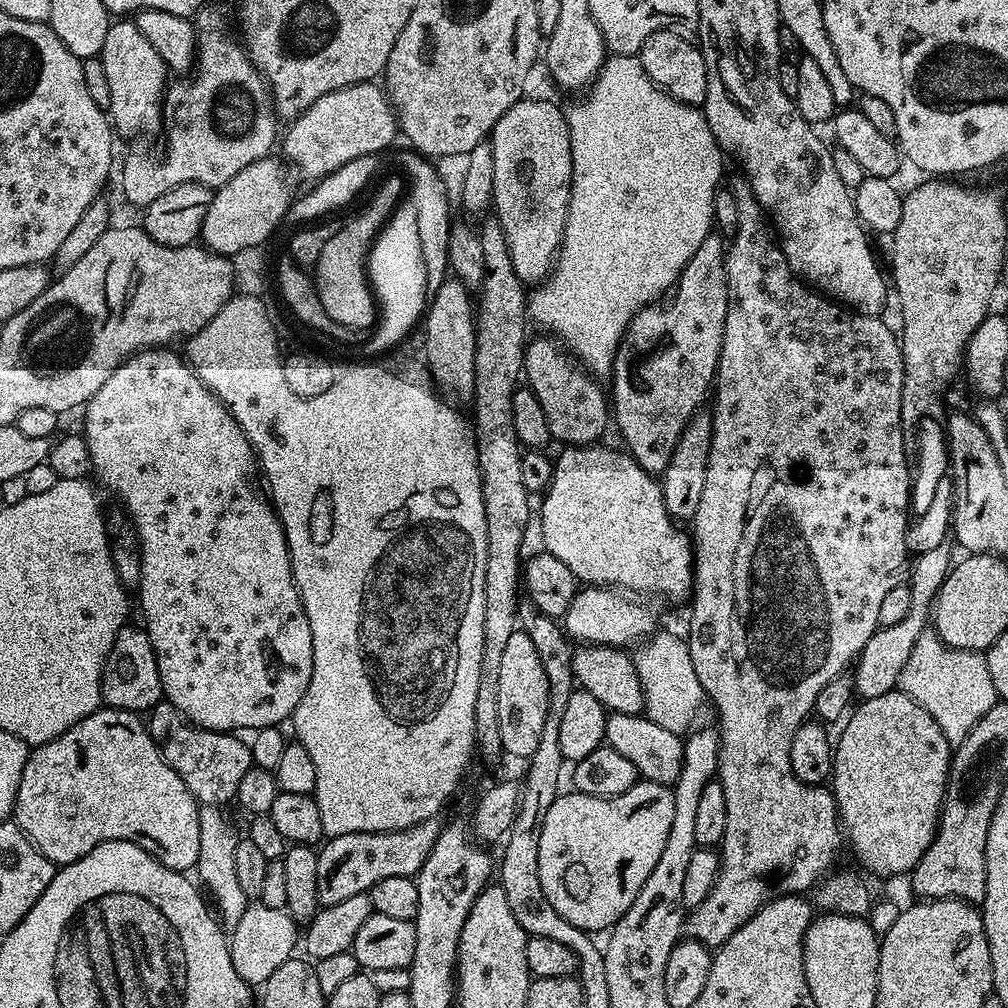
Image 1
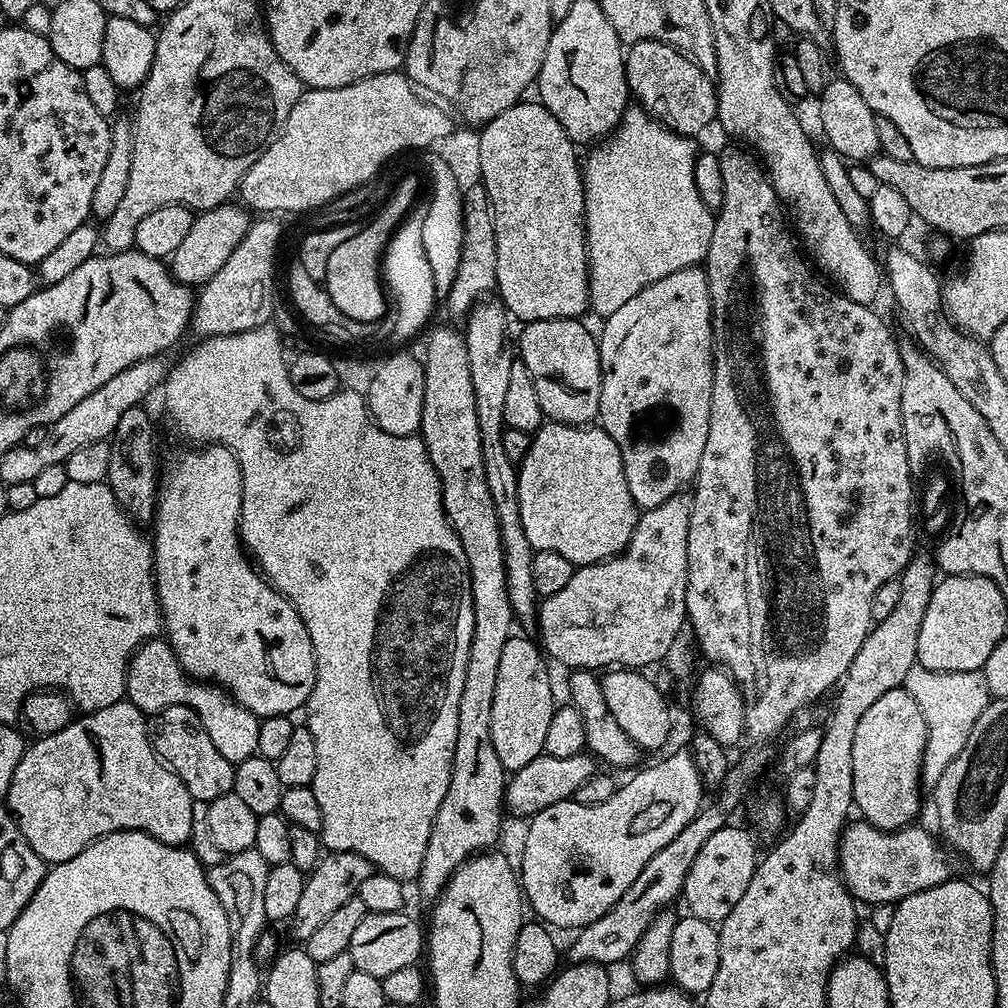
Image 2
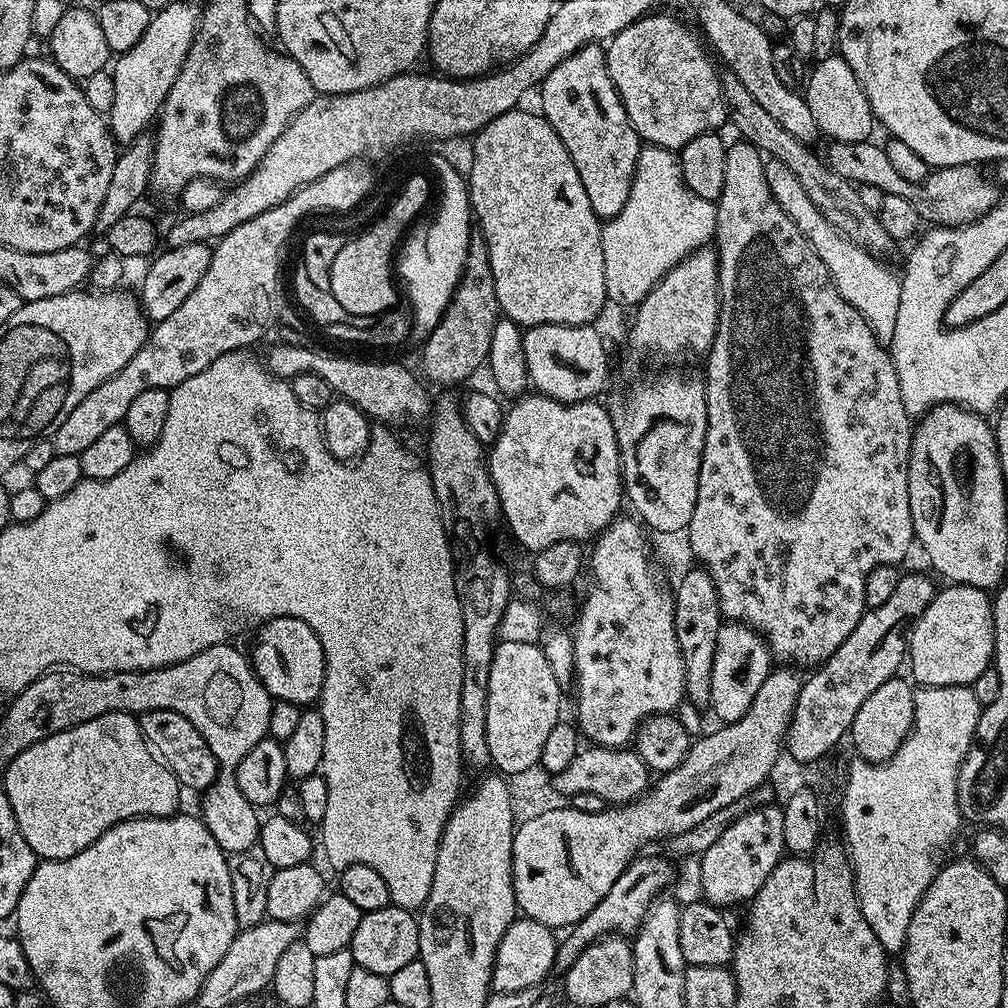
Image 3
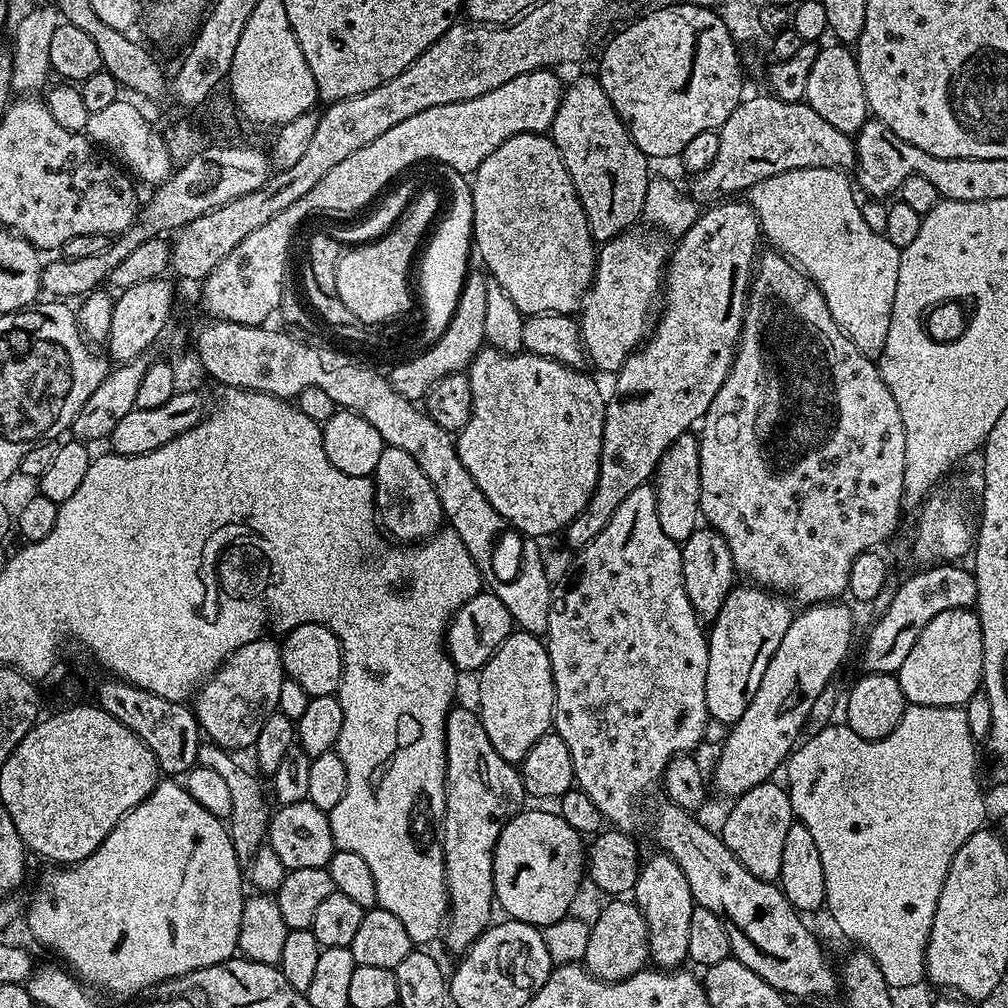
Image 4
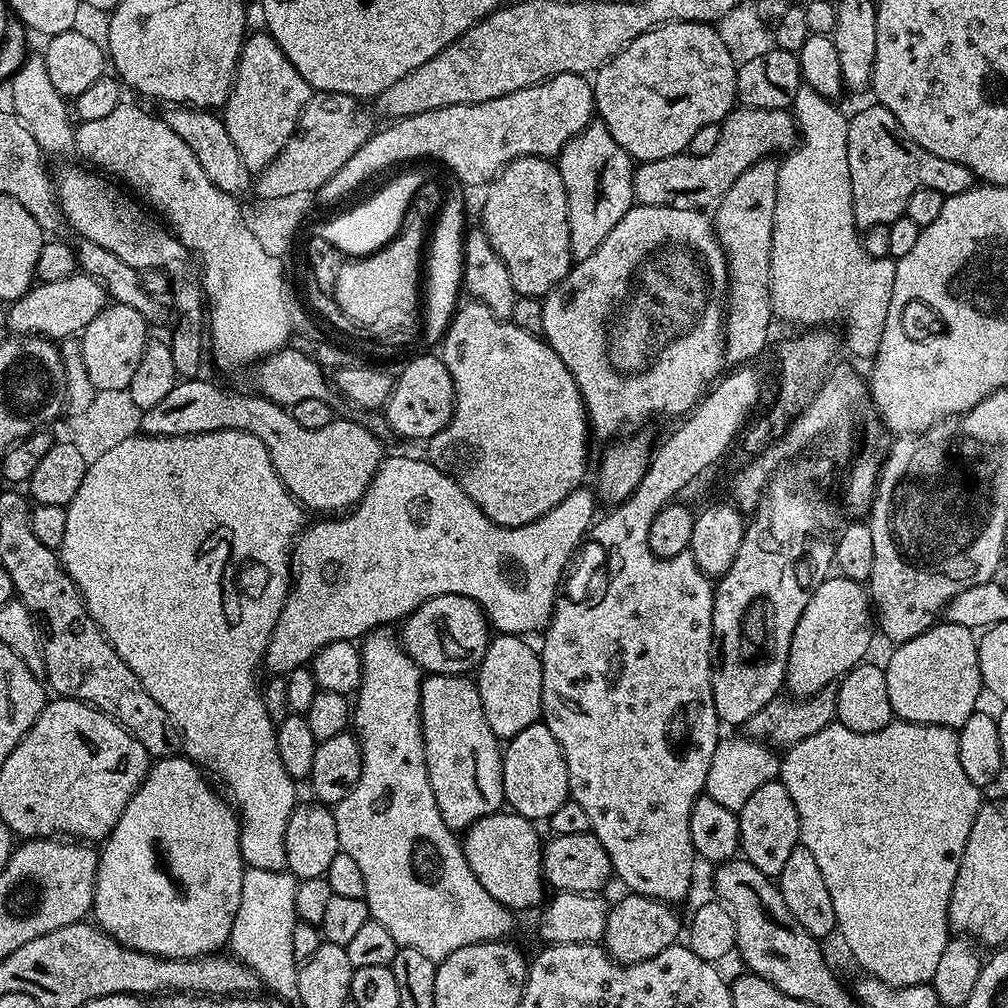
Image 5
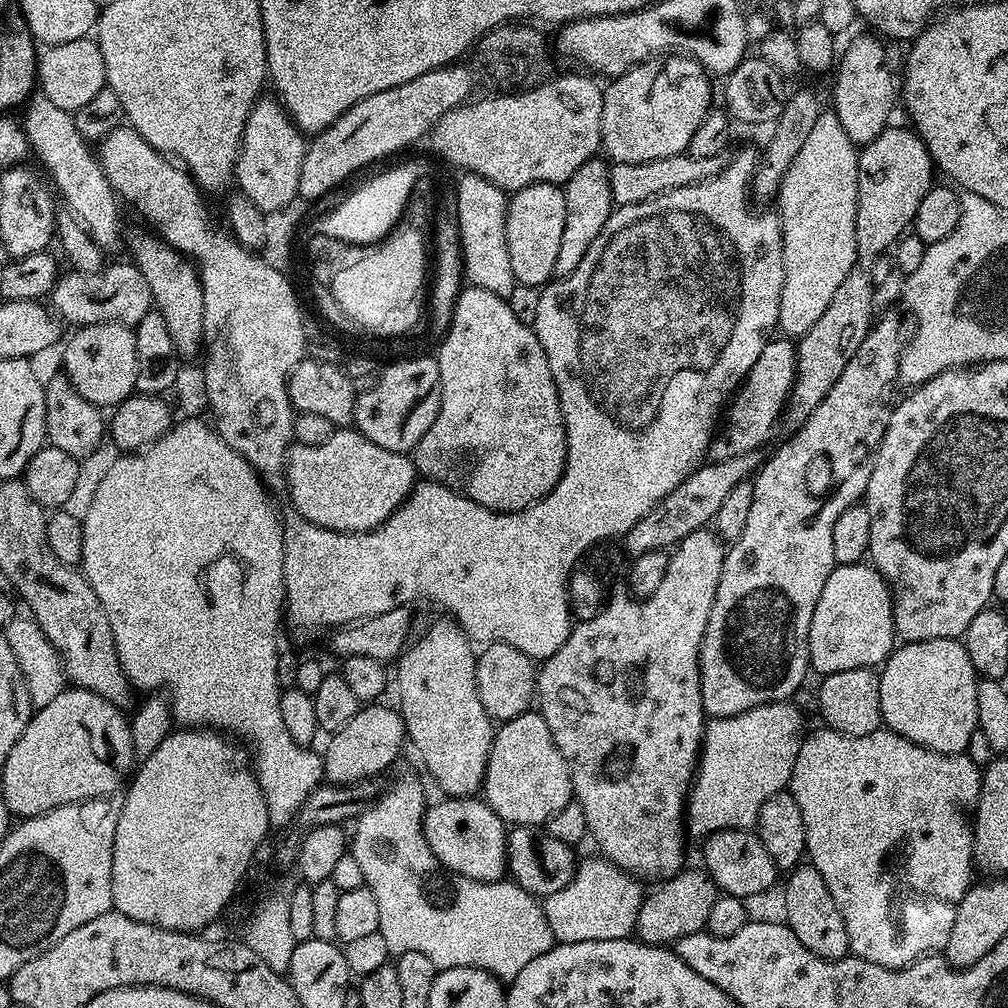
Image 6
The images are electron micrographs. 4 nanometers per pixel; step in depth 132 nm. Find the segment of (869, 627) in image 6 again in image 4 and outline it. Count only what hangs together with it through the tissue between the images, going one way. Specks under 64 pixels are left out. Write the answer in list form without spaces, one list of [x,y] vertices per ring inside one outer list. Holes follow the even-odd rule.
[[[844,602],[814,604],[801,612],[801,616],[793,615],[786,634],[782,634],[746,714],[729,727],[728,737],[718,748],[716,788],[729,798],[775,777],[776,767],[781,767],[797,747],[814,702],[833,683],[832,675],[843,666],[852,648],[852,612]]]

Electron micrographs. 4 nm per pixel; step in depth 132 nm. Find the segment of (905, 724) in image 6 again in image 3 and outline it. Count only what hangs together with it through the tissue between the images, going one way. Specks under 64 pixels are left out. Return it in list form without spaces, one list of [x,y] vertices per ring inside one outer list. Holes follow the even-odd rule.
[[[948,584],[937,591],[936,596],[926,606],[926,610],[916,619],[910,629],[907,659],[912,660],[911,679],[925,688],[932,686],[971,685],[982,674],[982,670],[990,667],[994,650],[994,618],[992,617],[992,601],[989,593],[982,588],[965,584]]]

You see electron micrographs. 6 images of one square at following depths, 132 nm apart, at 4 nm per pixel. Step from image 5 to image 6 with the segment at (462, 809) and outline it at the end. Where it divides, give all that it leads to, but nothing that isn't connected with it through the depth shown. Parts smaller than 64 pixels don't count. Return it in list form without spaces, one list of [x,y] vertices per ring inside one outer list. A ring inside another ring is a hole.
[[[444,618],[430,625],[428,630],[421,634],[420,640],[413,639],[411,643],[405,647],[400,654],[400,659],[394,668],[394,688],[400,691],[400,704],[398,703],[398,711],[402,719],[404,719],[404,731],[407,739],[416,747],[416,752],[420,755],[420,760],[424,763],[426,771],[432,775],[432,780],[441,788],[443,795],[448,798],[472,798],[477,795],[484,787],[484,775],[486,774],[486,766],[490,758],[490,750],[492,749],[492,737],[494,735],[494,721],[489,716],[486,706],[482,706],[482,698],[478,698],[478,682],[476,681],[476,657],[477,653],[472,652],[473,645],[470,643],[468,635],[464,633],[463,628],[451,618]]]

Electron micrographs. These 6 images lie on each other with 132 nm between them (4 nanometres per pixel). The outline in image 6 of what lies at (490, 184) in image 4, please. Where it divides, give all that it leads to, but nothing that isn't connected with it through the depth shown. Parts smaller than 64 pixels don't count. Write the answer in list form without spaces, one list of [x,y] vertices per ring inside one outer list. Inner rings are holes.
[[[531,184],[522,190],[511,193],[508,201],[508,213],[506,214],[506,246],[510,250],[510,266],[514,269],[514,278],[517,284],[525,284],[526,286],[534,286],[540,288],[549,283],[556,276],[554,270],[554,262],[558,262],[558,245],[562,243],[562,230],[566,227],[566,198],[564,190],[558,184]]]

